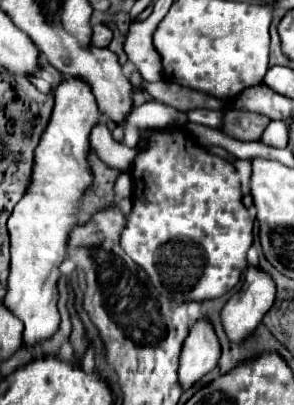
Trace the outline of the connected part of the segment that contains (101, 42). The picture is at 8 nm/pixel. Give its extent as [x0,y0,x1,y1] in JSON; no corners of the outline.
[91,23,113,47]

